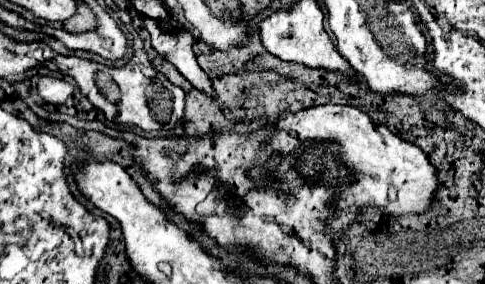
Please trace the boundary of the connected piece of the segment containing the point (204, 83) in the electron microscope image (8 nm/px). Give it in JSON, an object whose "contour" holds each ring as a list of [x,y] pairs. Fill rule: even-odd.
{"contour":[[[142,19],[142,23],[144,29],[150,33],[150,41],[156,53],[162,55],[166,61],[170,61],[196,89],[212,95],[210,79],[196,63],[192,51],[194,45],[192,33],[184,29],[180,23],[178,23],[178,31],[170,31],[170,35],[166,35],[166,31],[162,31],[162,27],[158,27],[158,23],[154,23],[152,19]]]}

